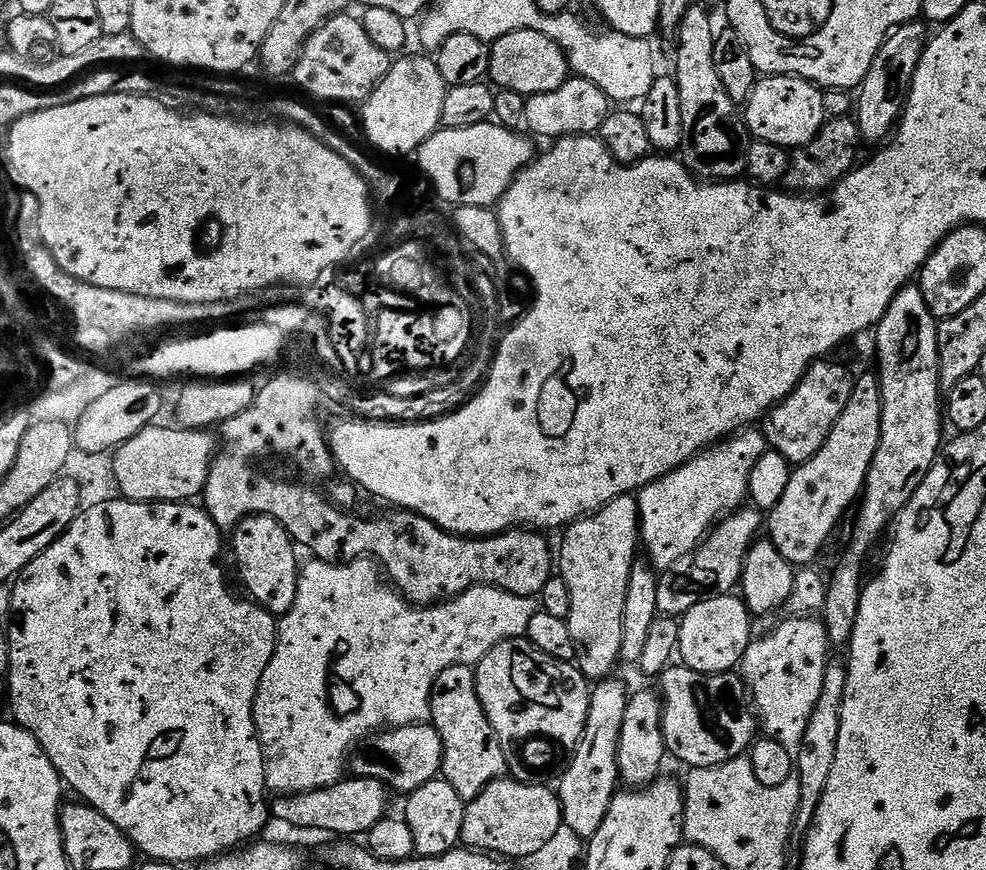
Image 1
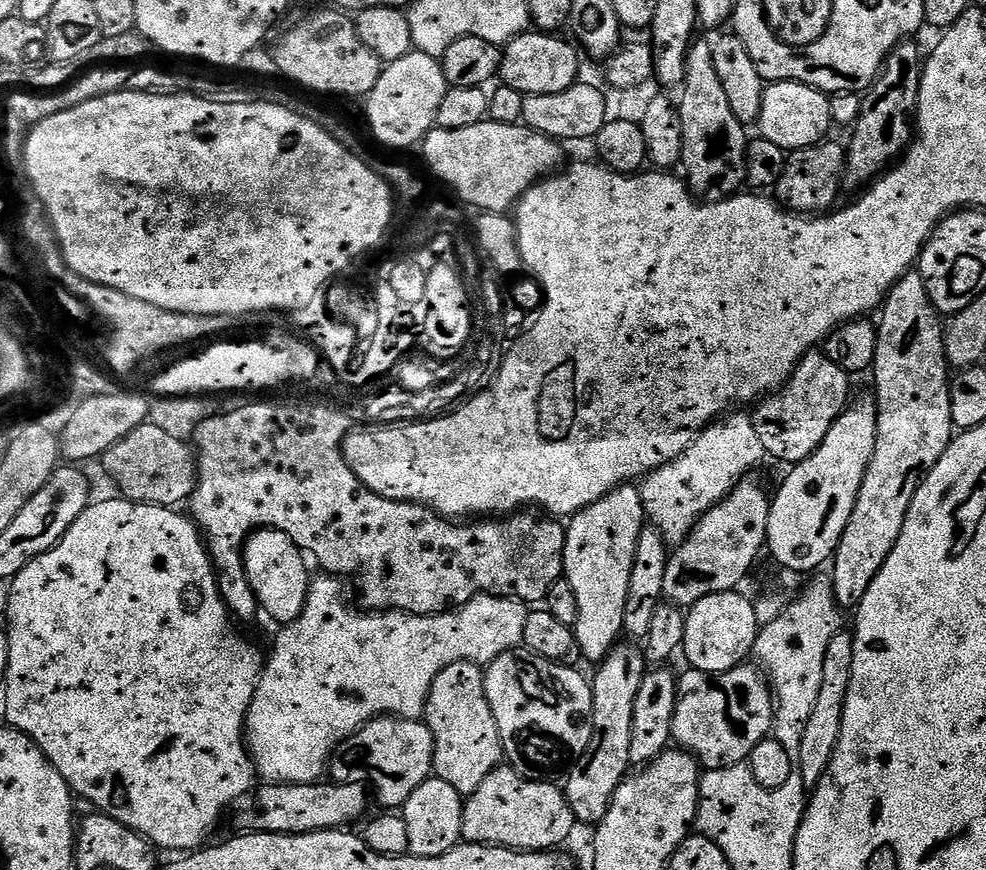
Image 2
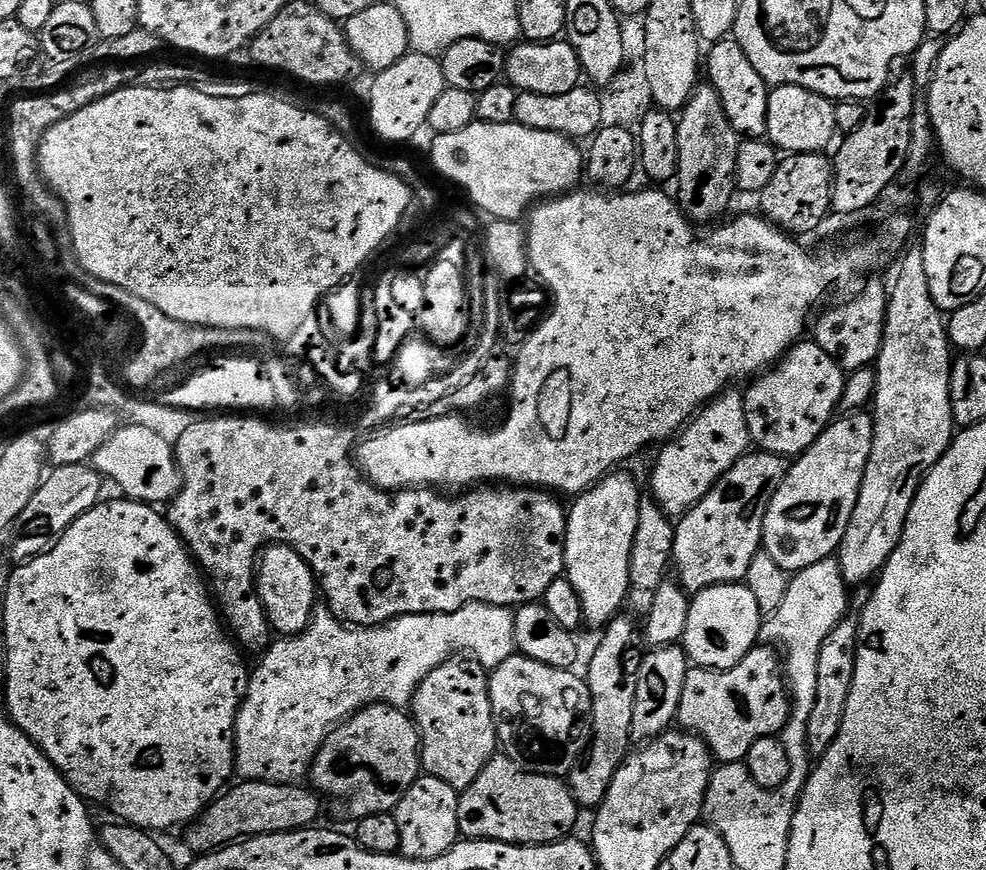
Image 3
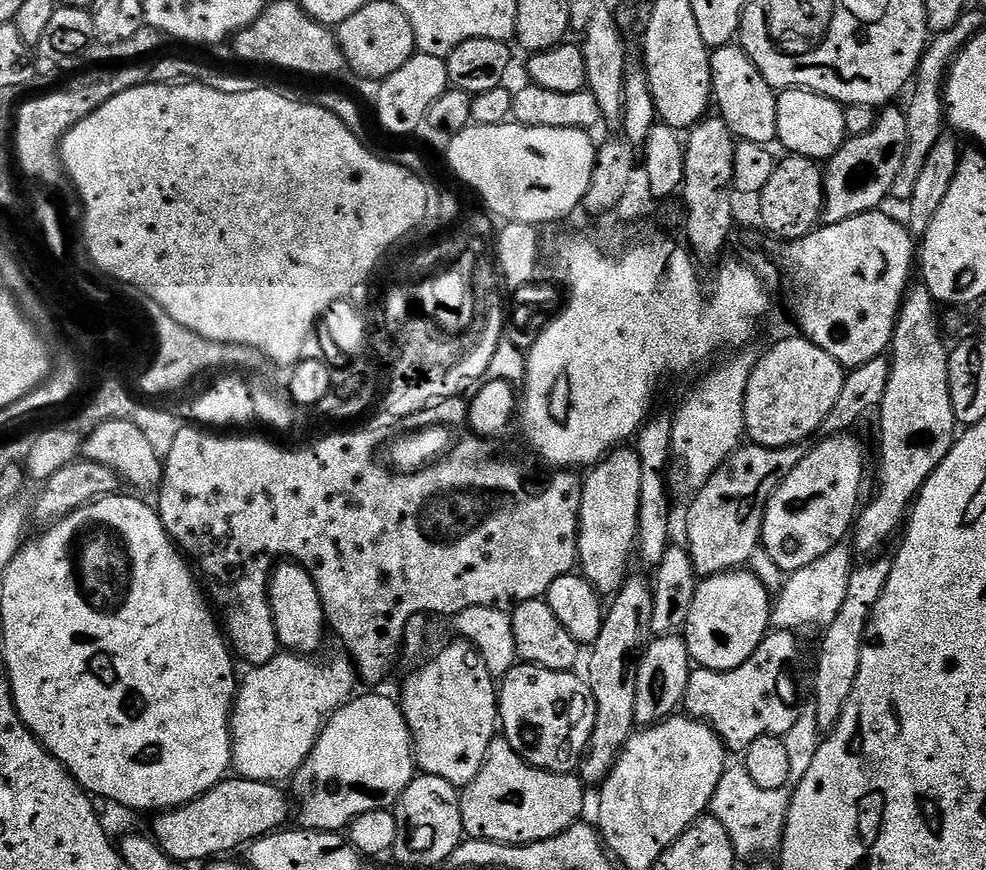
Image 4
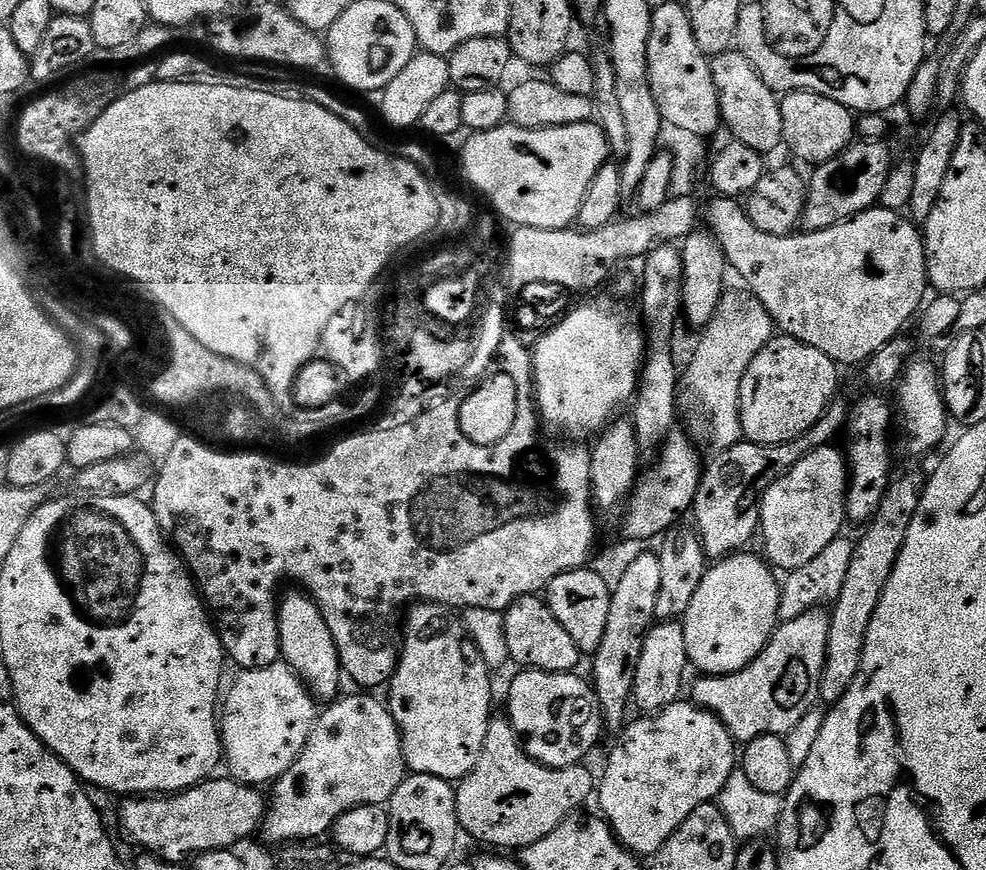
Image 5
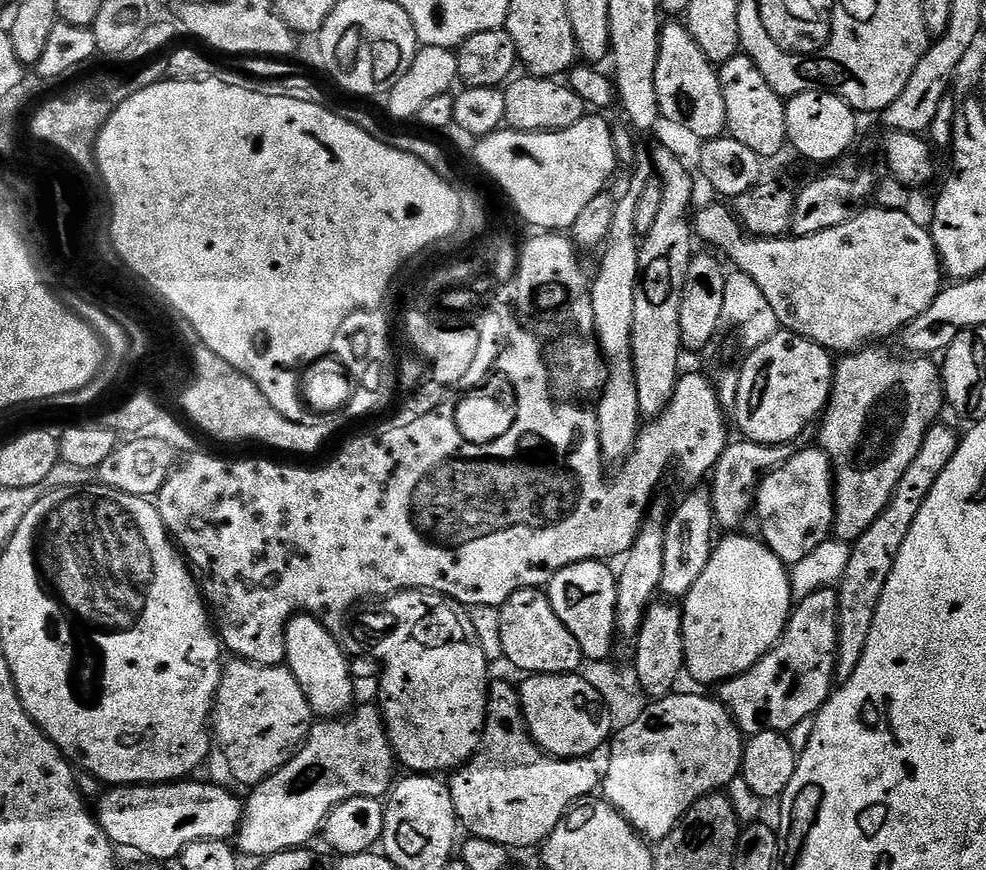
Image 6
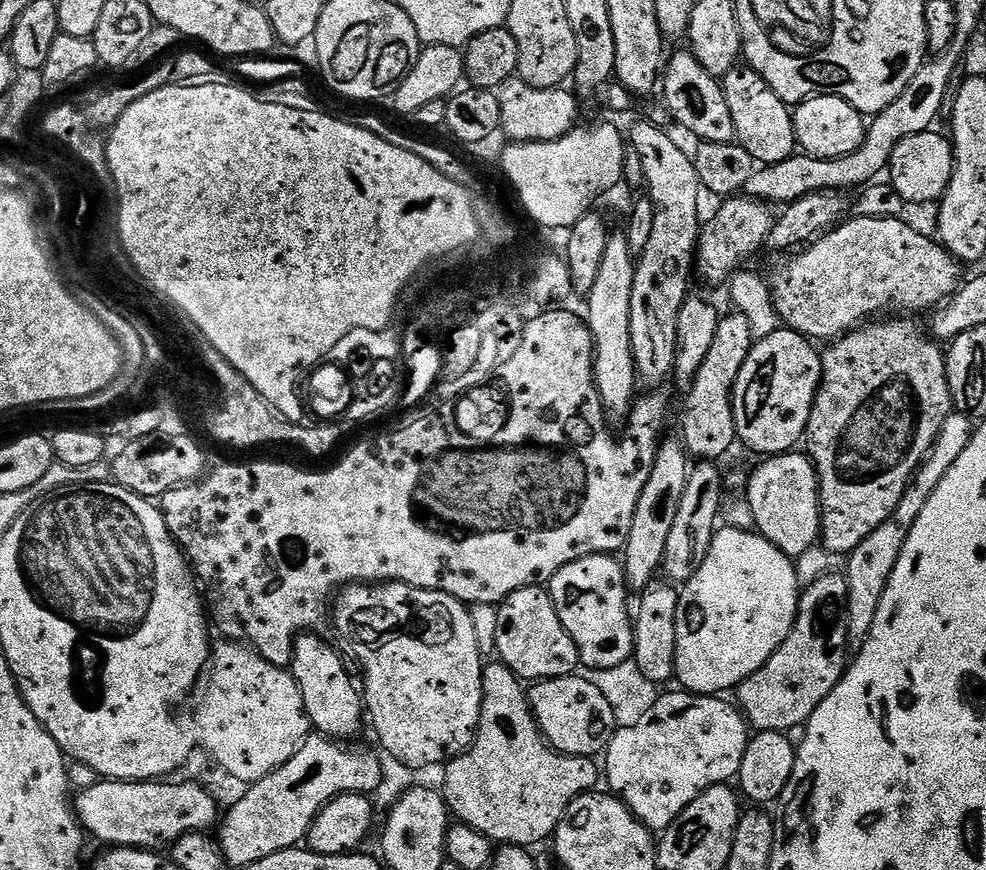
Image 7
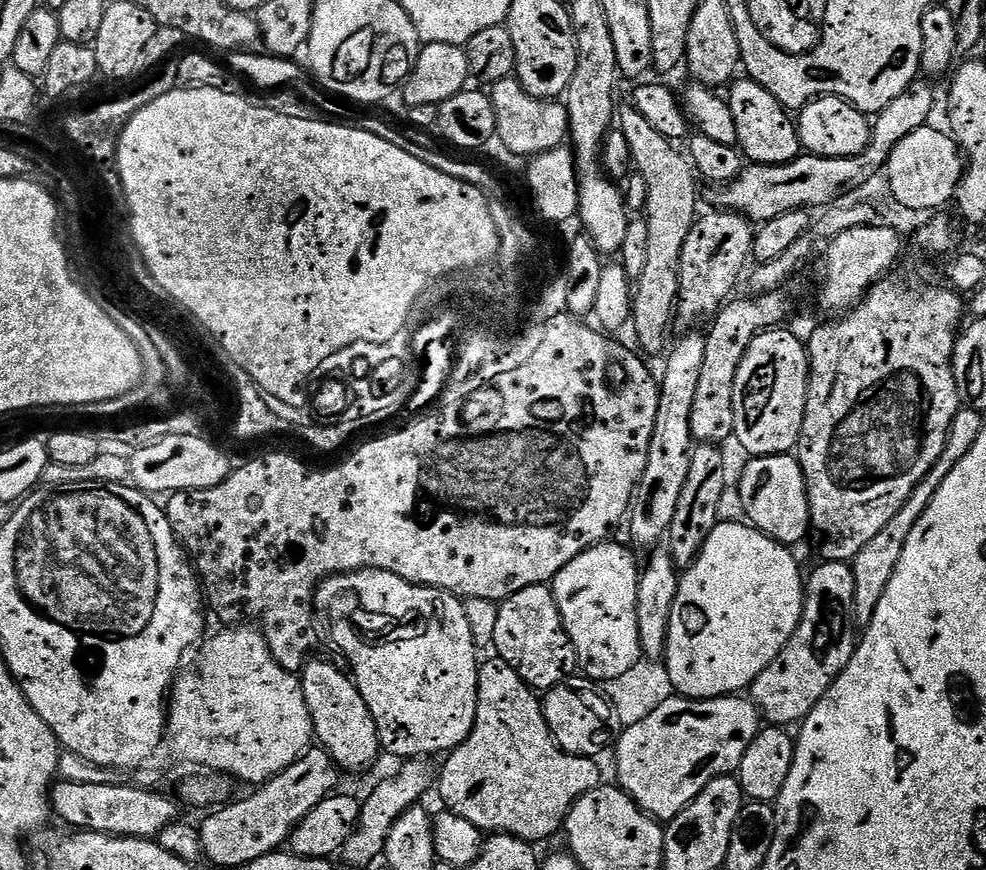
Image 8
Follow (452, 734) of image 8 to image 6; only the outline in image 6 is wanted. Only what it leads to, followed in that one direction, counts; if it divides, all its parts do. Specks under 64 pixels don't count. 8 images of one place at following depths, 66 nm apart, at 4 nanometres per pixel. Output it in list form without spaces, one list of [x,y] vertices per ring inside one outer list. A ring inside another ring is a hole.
[[[397,592],[395,596],[381,599],[379,602],[373,603],[372,606],[373,608],[369,612],[361,614],[360,624],[364,627],[365,634],[376,643],[377,657],[375,656],[375,659],[380,667],[378,672],[378,681],[380,680],[378,707],[382,713],[384,727],[388,729],[388,741],[392,743],[392,753],[395,754],[399,767],[401,769],[408,768],[404,770],[412,774],[444,774],[440,772],[448,774],[457,768],[463,768],[480,751],[484,739],[484,719],[488,709],[488,689],[490,687],[490,679],[488,680],[490,661],[486,658],[478,638],[474,635],[469,613],[450,602],[447,596],[437,596],[434,592]]]

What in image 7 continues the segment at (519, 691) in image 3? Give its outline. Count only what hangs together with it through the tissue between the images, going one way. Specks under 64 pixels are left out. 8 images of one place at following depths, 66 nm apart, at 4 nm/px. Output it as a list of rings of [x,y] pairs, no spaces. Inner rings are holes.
[[[574,675],[542,680],[527,689],[528,706],[532,709],[540,735],[565,756],[596,758],[607,749],[616,733],[614,712],[598,688]]]

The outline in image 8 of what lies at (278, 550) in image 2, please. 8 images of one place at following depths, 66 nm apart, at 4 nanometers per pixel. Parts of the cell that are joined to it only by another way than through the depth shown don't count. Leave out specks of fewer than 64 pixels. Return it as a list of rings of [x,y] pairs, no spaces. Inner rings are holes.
[[[309,659],[299,673],[300,685],[319,747],[328,753],[339,769],[364,772],[374,767],[376,759],[382,756],[380,739],[374,718],[362,699],[356,681],[341,668],[335,668],[328,660]]]

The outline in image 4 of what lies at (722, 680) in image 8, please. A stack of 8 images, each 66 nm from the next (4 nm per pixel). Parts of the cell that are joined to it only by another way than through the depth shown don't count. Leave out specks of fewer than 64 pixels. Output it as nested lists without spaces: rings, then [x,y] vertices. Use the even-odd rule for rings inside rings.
[[[749,570],[723,572],[701,579],[696,585],[694,606],[690,606],[690,618],[682,629],[688,654],[699,667],[729,672],[764,641],[770,631],[773,601],[764,584]]]

